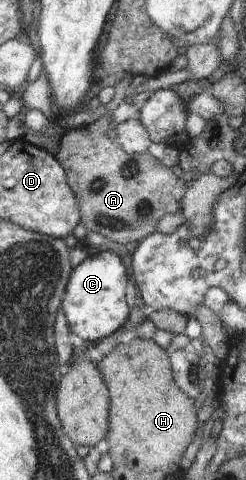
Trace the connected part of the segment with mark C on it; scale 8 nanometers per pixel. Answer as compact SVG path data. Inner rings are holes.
M110 251L87 257L72 270L63 297L61 308L65 313L71 333L84 341L98 341L112 335L119 329L126 328L128 321L128 304L126 304L126 267L122 260Z

